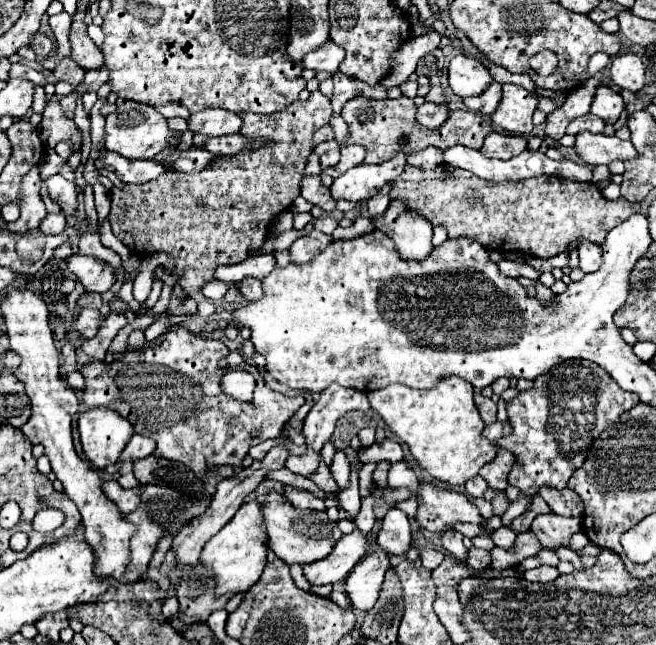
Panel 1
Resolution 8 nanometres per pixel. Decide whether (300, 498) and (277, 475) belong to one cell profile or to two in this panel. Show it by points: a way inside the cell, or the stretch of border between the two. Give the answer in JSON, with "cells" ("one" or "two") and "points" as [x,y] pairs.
{"cells":"two","points":[[285,486],[297,487],[297,489],[305,489],[305,491],[310,491],[313,495],[317,495],[318,497],[325,499]]}

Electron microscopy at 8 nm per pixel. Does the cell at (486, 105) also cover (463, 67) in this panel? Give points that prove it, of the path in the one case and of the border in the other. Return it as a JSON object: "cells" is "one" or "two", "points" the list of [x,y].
{"cells":"two","points":[[463,98],[467,98],[467,96],[481,95],[490,86],[490,83],[493,83],[493,80]]}

